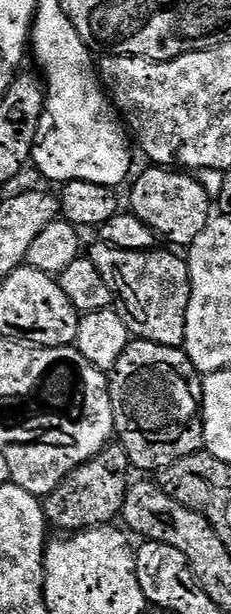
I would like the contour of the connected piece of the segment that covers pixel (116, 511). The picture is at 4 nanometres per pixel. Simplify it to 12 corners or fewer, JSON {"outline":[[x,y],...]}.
{"outline":[[121,444],[80,464],[44,499],[58,532],[109,526],[131,473]]}

